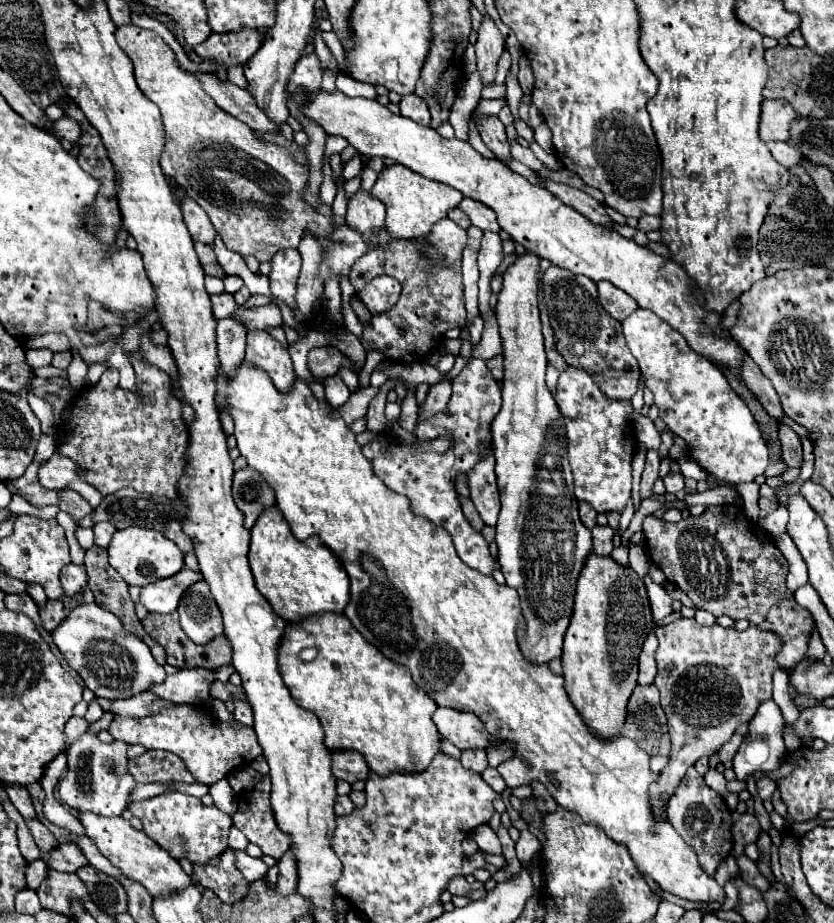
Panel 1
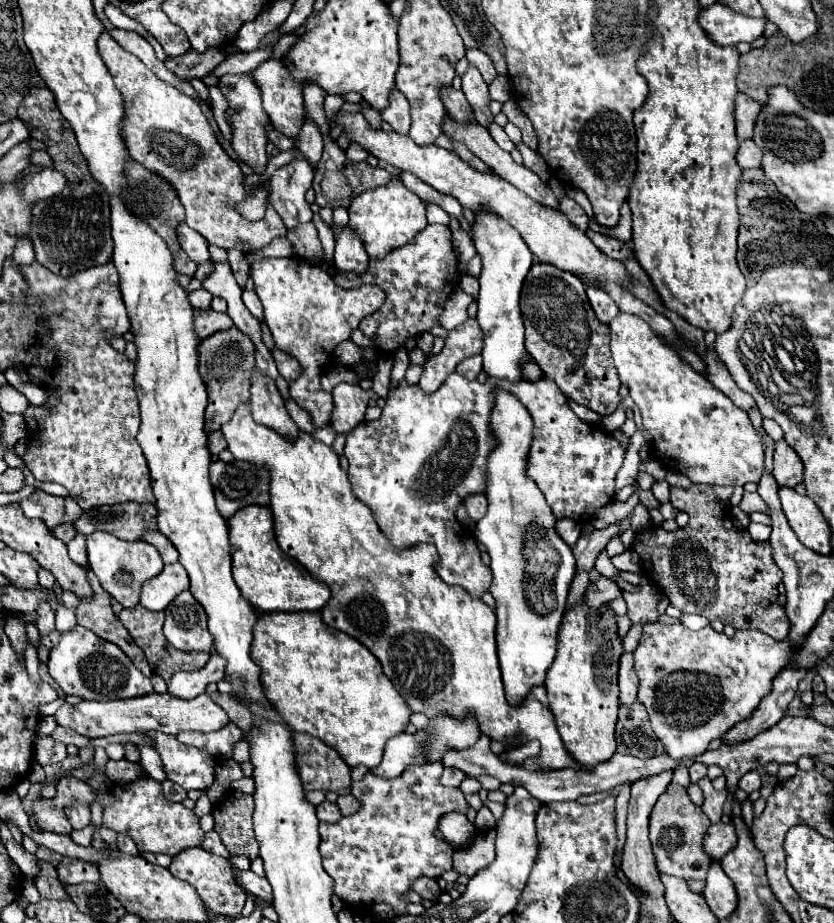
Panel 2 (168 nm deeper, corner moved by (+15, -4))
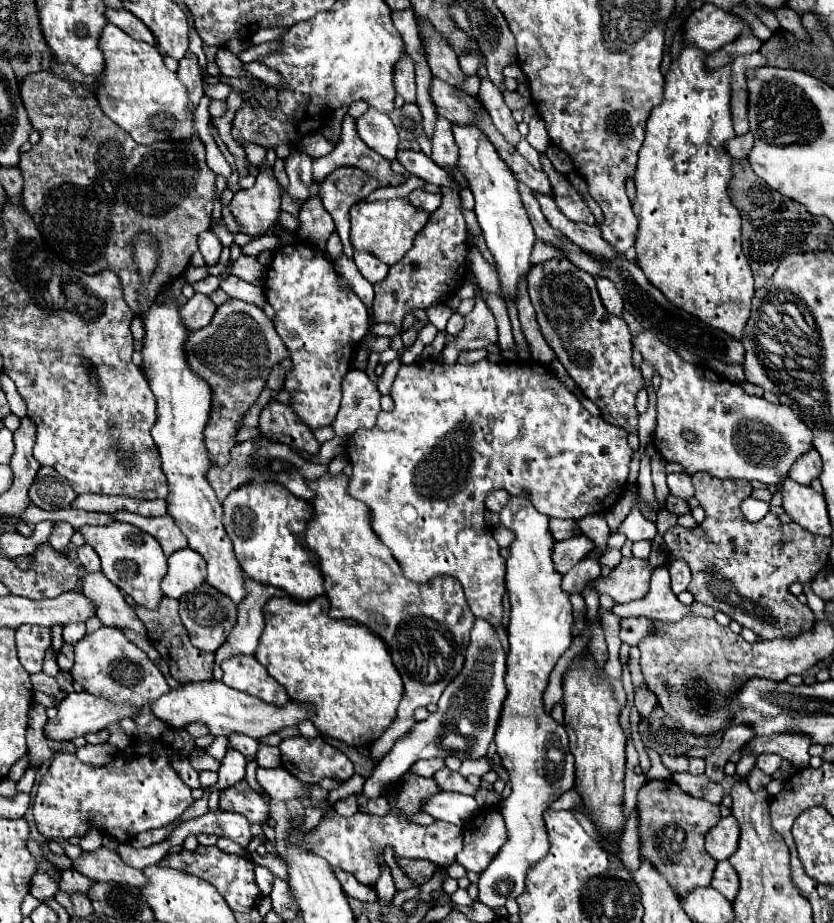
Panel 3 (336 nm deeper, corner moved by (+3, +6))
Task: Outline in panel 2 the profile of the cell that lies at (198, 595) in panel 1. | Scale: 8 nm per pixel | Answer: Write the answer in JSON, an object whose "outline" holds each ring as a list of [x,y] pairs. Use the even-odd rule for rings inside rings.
{"outline":[[[191,591],[179,593],[165,609],[163,633],[181,651],[211,651],[213,637],[207,629],[207,615]]]}

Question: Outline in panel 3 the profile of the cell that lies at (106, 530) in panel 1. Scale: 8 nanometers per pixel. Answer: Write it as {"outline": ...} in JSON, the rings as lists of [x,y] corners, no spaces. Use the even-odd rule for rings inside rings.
{"outline":[[[83,545],[81,549],[77,549],[77,555],[79,555],[79,561],[81,561],[85,571],[89,571],[89,573],[101,571],[101,561],[99,561],[97,553],[89,545]]]}

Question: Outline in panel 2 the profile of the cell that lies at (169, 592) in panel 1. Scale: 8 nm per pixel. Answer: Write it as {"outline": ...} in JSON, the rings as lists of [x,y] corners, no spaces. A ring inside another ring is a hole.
{"outline":[[[165,565],[157,577],[143,583],[141,605],[149,611],[163,611],[185,589],[189,589],[189,577],[183,565]]]}

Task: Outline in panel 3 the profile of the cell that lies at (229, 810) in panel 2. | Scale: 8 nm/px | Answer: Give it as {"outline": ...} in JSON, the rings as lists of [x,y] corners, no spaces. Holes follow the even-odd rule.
{"outline":[[[239,781],[237,785],[221,791],[219,807],[221,811],[235,811],[245,815],[249,823],[263,823],[269,817],[269,805],[247,785],[247,781]]]}

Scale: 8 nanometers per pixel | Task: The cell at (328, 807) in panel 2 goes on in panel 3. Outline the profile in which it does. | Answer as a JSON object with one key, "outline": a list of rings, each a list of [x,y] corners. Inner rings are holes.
{"outline":[[[349,795],[349,797],[341,799],[341,801],[337,801],[337,803],[333,805],[333,809],[335,809],[339,815],[343,815],[343,817],[355,815],[355,813],[359,811],[359,807],[357,807],[357,795]]]}

